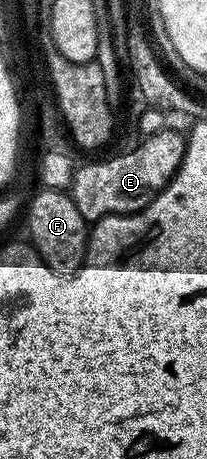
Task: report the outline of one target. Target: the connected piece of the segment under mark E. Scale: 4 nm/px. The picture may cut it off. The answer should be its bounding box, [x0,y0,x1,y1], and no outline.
[72,127,186,223]

